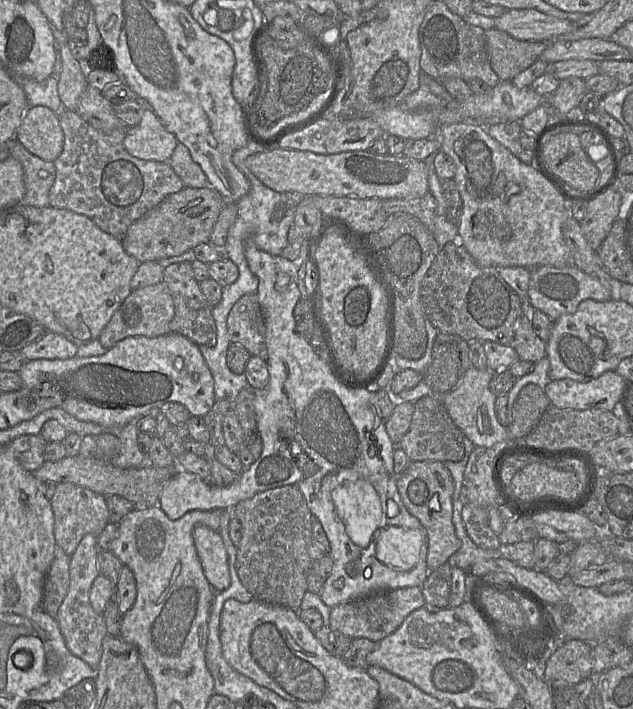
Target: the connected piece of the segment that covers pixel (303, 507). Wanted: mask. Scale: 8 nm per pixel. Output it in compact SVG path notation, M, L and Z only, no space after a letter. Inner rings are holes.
M293 485L266 490L239 502L232 512L242 526L236 572L244 588L254 600L299 612L313 561L307 552L307 546L313 540L312 513L301 491Z

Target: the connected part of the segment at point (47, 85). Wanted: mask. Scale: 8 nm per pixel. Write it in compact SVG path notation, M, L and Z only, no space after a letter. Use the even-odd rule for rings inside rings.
M13 74L13 78L23 88L29 107L45 106L57 115L64 108L58 94L59 77L51 75L41 82L19 74Z

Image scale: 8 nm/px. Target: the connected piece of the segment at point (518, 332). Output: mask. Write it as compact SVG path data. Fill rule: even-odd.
M525 309L525 313L515 322L512 346L519 359L525 361L536 363L547 356L546 343L540 339L533 329L530 310Z

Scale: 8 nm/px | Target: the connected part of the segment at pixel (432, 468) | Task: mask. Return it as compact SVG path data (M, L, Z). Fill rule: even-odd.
M435 460L411 461L406 470L397 475L397 489L407 510L425 527L428 535L427 567L434 570L448 562L461 547L452 521L454 482L443 462Z

